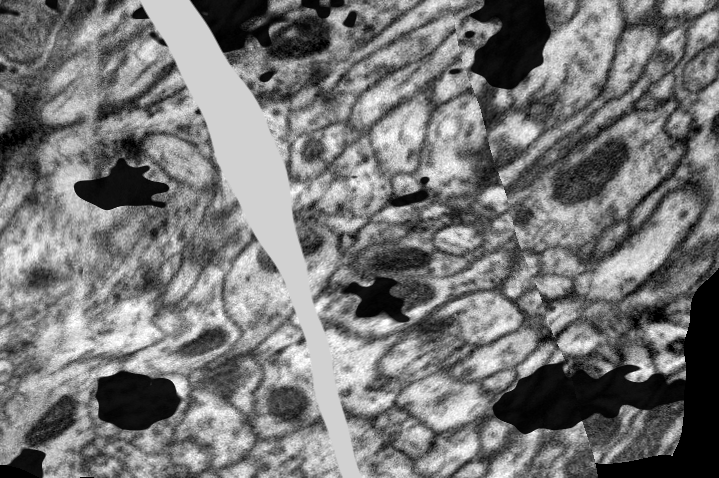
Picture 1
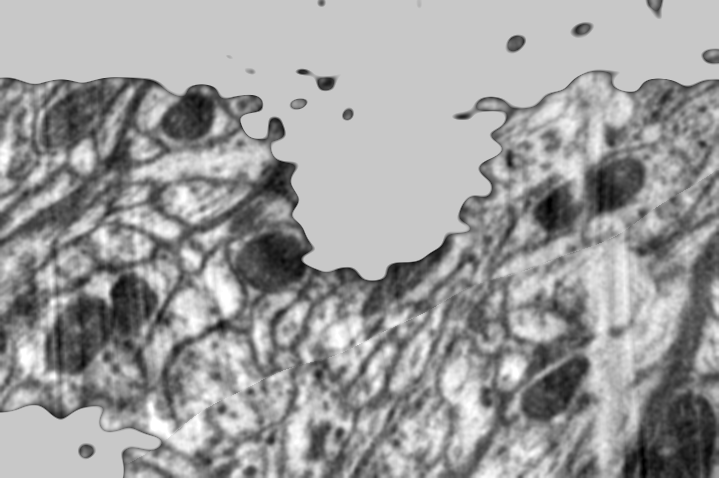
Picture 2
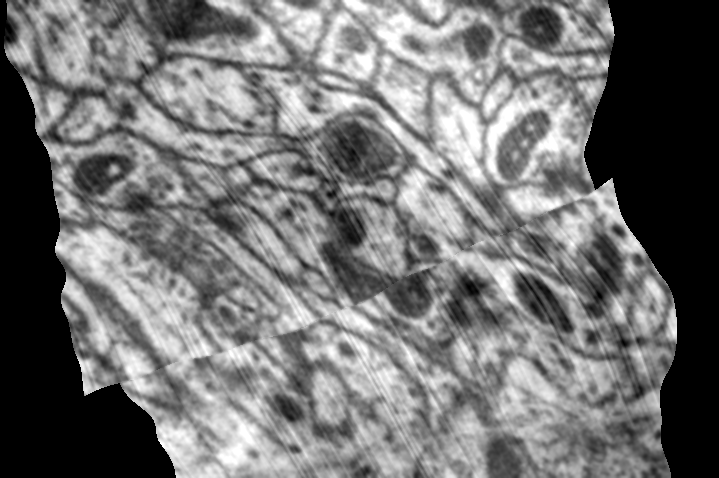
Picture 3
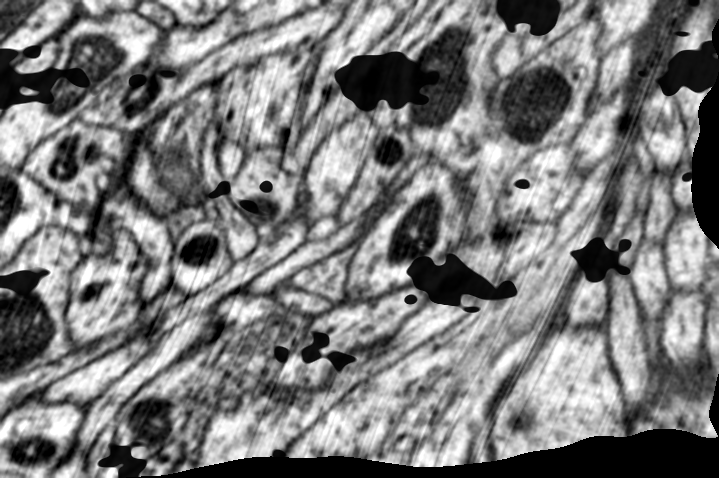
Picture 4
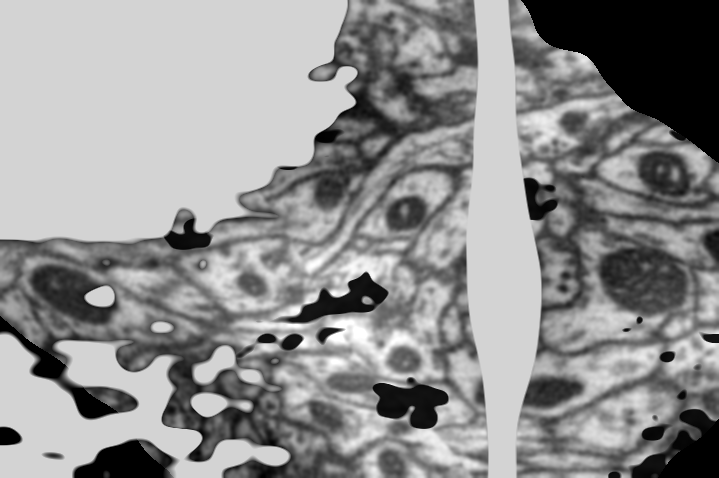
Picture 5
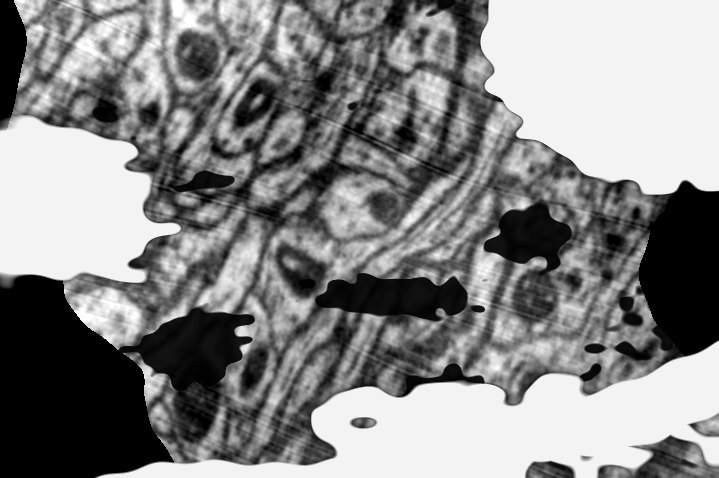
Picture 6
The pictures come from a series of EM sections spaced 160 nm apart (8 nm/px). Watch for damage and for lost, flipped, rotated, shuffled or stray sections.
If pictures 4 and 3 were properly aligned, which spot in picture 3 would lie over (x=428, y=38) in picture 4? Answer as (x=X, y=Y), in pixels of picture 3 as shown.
(x=547, y=376)

